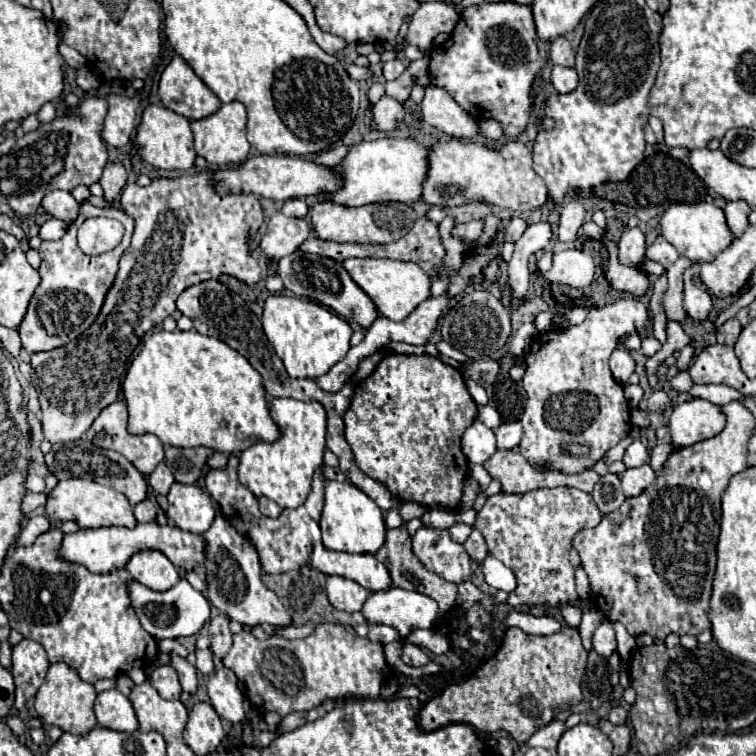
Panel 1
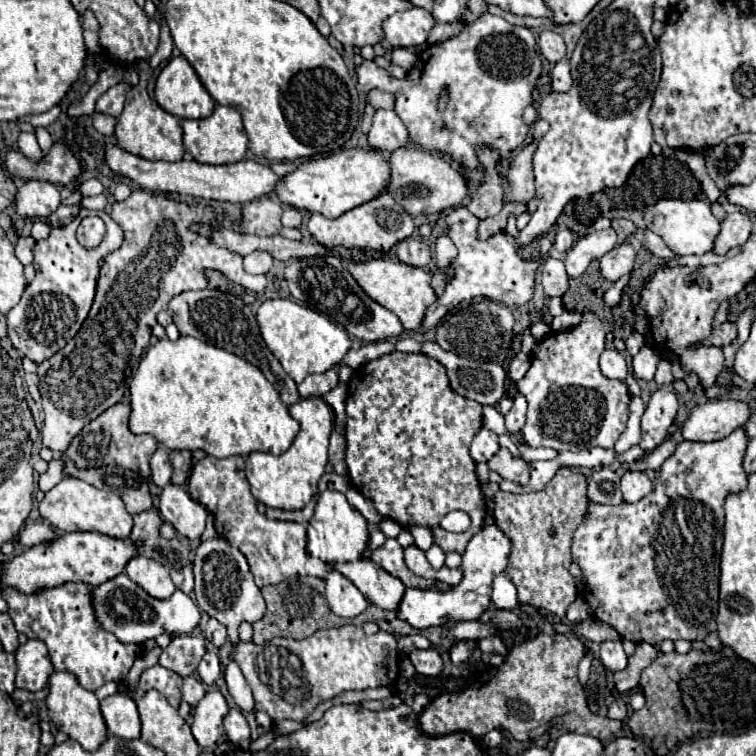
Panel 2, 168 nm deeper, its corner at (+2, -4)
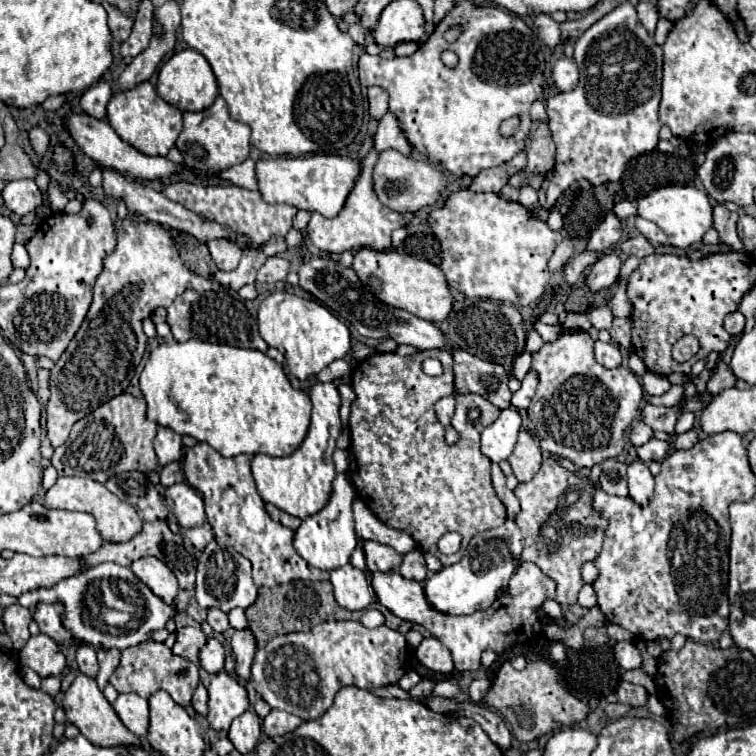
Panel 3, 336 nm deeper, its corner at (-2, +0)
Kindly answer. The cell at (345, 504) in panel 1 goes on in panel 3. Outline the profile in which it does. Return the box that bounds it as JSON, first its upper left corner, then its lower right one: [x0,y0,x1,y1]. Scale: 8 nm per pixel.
[294,473,358,571]

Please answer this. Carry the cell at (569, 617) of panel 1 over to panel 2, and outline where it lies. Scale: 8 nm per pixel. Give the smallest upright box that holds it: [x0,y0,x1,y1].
[566,597,590,623]

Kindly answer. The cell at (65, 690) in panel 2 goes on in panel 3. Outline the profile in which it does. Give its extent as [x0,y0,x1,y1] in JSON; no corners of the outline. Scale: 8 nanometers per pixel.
[62,673,150,749]

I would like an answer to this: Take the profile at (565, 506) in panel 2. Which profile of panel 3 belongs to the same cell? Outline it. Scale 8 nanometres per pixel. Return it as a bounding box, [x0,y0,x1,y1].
[514,457,604,607]

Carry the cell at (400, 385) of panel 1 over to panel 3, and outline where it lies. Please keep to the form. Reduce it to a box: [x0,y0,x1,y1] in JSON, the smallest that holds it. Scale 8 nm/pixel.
[348,351,506,565]

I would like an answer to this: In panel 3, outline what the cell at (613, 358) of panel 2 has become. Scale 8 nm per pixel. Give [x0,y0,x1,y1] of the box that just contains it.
[594,341,622,369]

